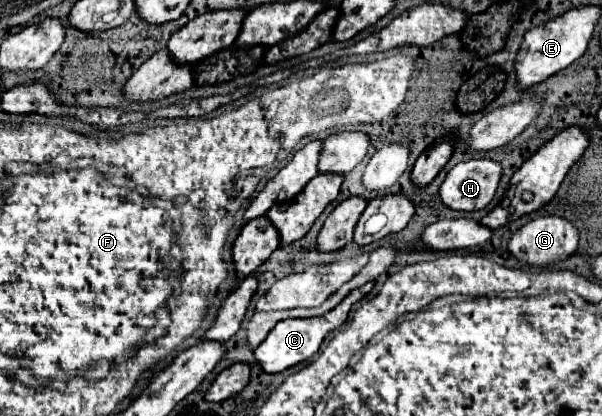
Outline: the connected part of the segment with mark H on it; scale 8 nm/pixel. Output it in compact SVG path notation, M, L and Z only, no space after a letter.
M470 159L454 165L442 187L442 201L458 211L484 209L500 183L502 165L492 159Z

